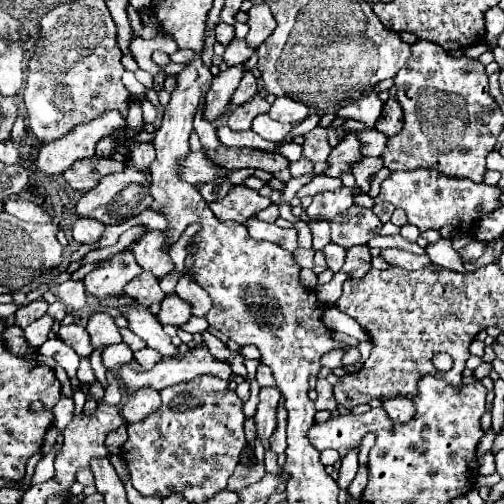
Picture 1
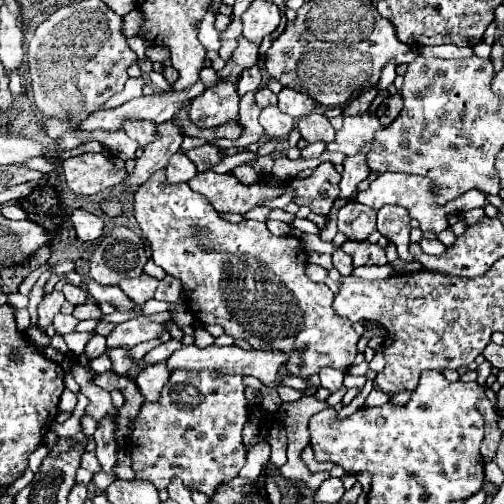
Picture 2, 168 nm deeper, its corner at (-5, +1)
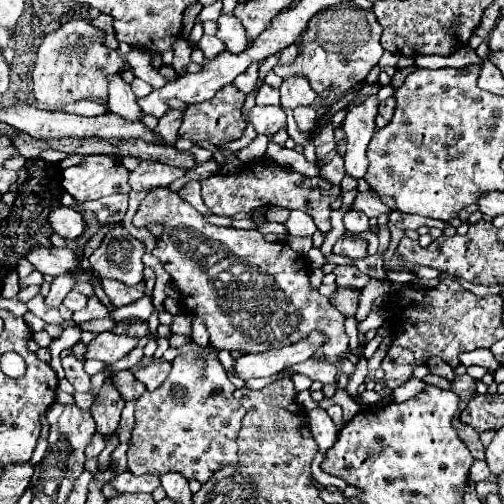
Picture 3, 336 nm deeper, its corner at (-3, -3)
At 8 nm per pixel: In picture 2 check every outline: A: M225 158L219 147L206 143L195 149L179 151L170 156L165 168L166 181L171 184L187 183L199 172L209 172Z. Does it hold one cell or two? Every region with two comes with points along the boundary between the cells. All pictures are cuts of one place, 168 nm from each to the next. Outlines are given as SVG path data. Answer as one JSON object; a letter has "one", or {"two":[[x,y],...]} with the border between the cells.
{"A":{"two":[[181,151],[191,162],[198,172]]}}

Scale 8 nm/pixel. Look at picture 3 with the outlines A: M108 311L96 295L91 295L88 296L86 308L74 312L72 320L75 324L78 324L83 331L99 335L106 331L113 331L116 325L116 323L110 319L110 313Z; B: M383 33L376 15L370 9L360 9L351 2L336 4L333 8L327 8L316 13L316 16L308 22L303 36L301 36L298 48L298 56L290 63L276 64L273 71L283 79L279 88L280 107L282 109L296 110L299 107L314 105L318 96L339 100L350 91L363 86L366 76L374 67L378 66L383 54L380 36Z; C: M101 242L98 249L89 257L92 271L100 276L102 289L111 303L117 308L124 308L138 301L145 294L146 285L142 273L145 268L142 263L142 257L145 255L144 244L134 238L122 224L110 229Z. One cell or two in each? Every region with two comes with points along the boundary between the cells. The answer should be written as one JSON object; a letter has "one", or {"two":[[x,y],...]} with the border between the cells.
{"A":{"two":[[108,316],[91,318],[78,325]]},"B":{"two":[[283,79],[292,75],[303,76],[311,88],[319,95]]},"C":{"two":[[101,280],[111,278],[120,280],[128,285],[136,284],[142,280]]}}

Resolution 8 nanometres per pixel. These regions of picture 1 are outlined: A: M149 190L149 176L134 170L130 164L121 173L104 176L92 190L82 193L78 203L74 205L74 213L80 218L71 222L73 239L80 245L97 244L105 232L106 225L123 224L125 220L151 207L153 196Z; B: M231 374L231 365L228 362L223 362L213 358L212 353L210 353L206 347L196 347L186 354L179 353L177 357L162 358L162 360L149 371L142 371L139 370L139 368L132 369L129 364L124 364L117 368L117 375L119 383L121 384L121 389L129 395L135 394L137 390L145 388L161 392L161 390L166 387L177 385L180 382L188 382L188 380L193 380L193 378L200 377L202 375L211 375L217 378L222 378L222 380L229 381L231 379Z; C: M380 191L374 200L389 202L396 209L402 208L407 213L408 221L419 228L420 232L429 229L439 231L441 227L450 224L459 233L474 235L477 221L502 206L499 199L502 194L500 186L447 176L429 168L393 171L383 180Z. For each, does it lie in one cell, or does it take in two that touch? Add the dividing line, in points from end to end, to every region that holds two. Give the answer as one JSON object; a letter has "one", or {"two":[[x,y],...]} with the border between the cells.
{"A":{"two":[[80,217],[98,219],[105,225]]},"B":"one","C":"one"}

